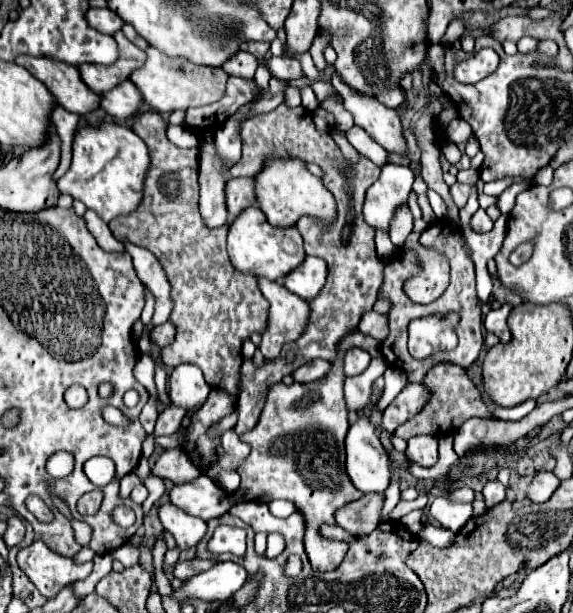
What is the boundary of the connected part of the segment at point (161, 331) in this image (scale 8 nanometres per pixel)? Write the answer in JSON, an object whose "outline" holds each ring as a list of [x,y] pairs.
{"outline":[[[166,321],[164,325],[158,325],[152,329],[152,343],[156,343],[158,347],[166,347],[174,341],[174,335],[176,335],[174,325],[170,321]]]}

